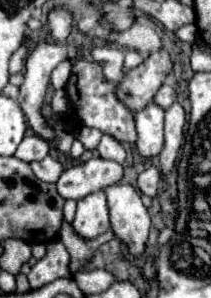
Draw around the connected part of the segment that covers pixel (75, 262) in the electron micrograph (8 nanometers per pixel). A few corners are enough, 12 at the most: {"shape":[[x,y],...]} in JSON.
{"shape":[[64,221],[60,241],[70,253],[70,271],[84,267],[98,247],[114,237],[82,239]]}

